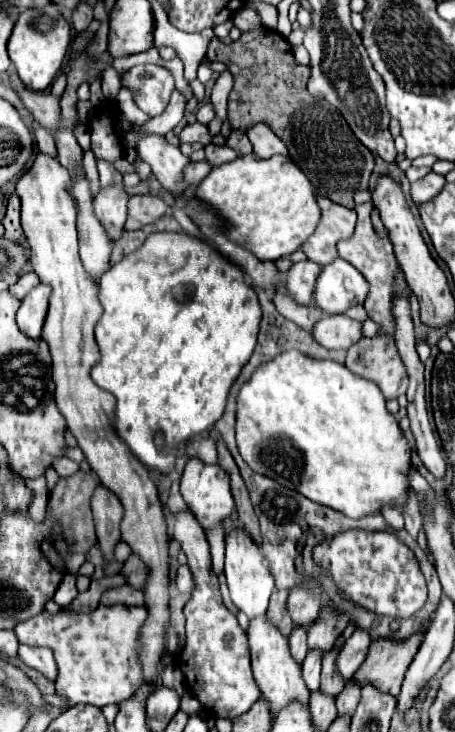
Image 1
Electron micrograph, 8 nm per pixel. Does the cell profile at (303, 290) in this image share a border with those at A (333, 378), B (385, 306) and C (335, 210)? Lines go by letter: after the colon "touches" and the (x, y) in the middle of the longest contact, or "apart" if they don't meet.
A: apart
B: apart
C: touches (315, 261)

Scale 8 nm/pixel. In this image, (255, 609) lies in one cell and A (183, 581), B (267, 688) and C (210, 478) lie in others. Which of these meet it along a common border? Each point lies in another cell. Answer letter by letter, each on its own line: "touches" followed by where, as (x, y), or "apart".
A: apart
B: touches (258, 615)
C: touches (224, 552)

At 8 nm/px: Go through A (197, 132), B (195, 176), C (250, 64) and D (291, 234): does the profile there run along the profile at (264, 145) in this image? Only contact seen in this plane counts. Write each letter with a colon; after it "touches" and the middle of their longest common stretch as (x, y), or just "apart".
A: apart
B: apart
C: touches (272, 132)
D: touches (268, 157)

